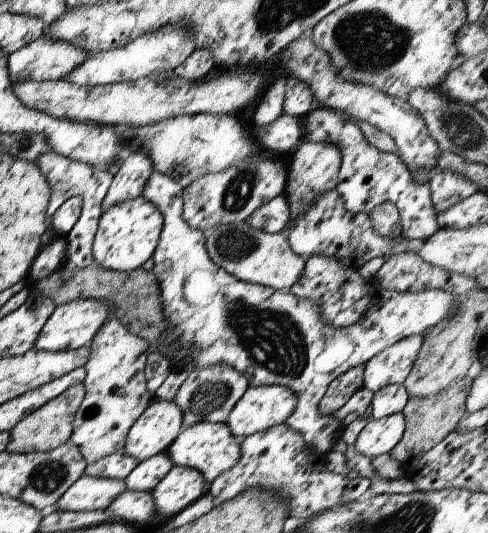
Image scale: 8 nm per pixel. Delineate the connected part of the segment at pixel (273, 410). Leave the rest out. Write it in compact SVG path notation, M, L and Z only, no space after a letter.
M274 384L271 386L258 386L249 388L236 402L234 409L225 421L231 432L240 439L249 439L252 435L266 432L268 429L277 428L294 413L297 406L297 395L286 386Z

